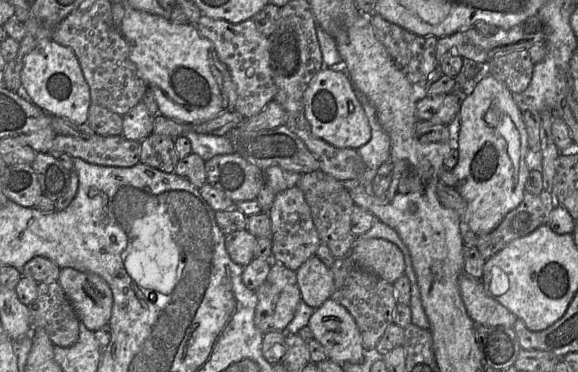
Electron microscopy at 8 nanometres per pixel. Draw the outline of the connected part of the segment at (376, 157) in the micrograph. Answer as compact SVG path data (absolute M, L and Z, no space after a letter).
M357 90L356 96L364 107L372 132L369 142L357 150L366 169L377 171L390 160L390 137L381 127L375 107Z

